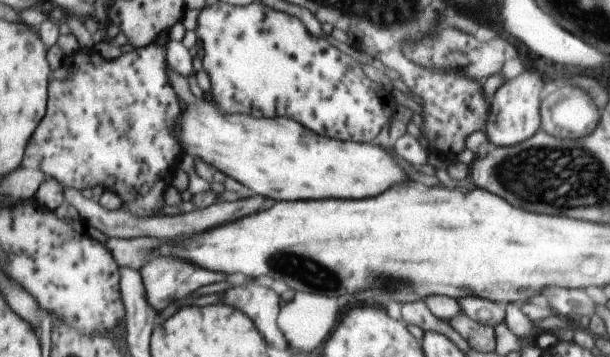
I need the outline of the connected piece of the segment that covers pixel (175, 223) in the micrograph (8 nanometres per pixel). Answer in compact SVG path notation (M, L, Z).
M69 188L65 192L65 200L68 204L73 204L75 209L79 212L80 218L85 218L93 227L94 230L99 229L106 233L109 237L131 239L137 237L155 237L161 238L161 240L171 240L171 238L184 237L187 234L199 234L199 232L207 232L211 230L213 226L217 224L223 224L223 222L231 222L231 220L237 220L237 218L243 218L243 216L249 216L251 212L257 212L263 204L263 196L251 196L251 198L243 198L243 200L237 200L237 202L219 202L219 204L211 204L209 208L194 209L193 212L186 212L185 214L171 214L159 215L159 216L135 216L127 210L107 210L103 208L96 198L85 198L81 194L80 190L73 190Z

